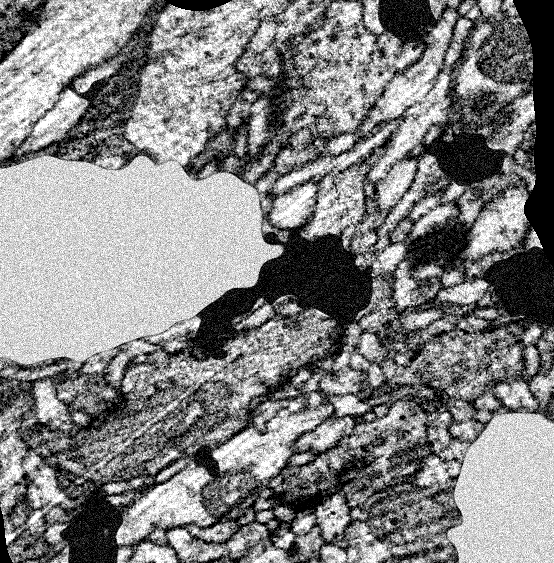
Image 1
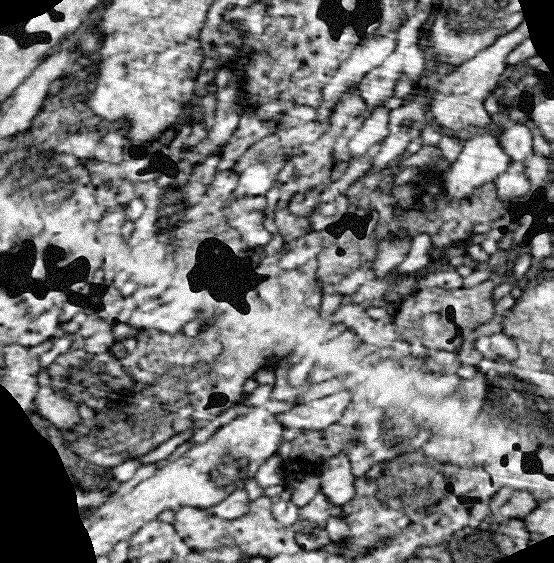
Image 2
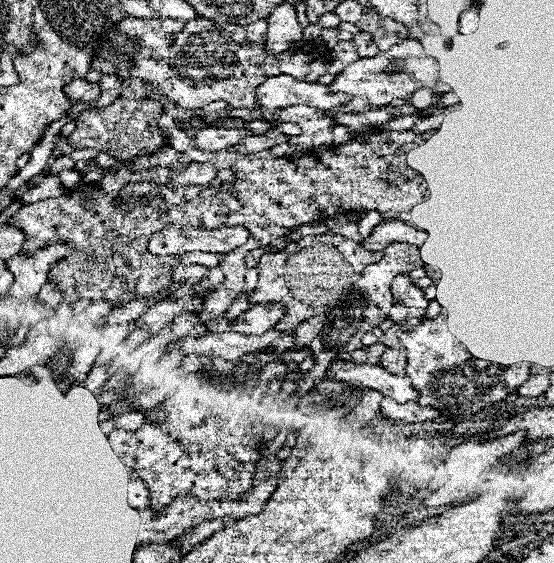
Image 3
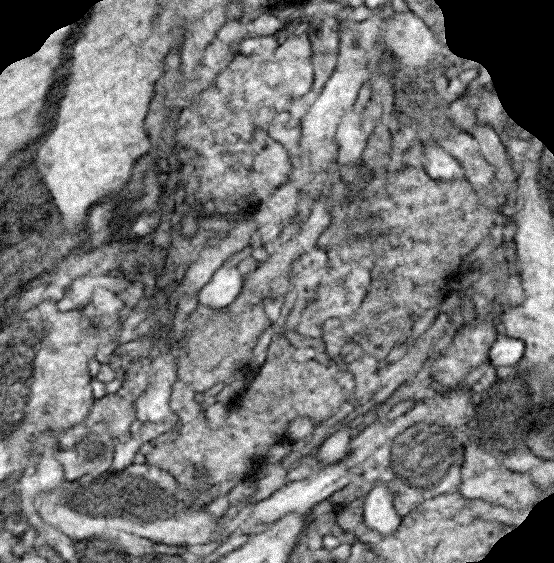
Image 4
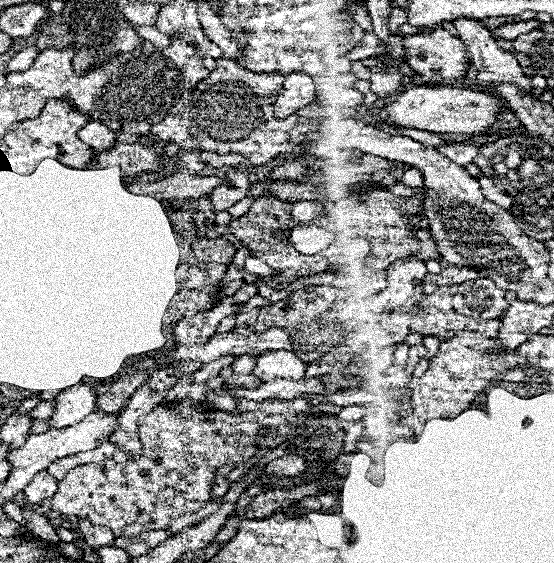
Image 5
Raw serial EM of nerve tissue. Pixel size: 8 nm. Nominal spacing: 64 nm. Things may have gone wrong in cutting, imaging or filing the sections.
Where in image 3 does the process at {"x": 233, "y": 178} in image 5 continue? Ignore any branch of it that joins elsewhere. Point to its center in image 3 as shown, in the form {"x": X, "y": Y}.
{"x": 197, "y": 174}

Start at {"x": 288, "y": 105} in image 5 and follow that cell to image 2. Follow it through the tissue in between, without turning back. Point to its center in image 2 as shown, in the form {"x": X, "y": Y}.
{"x": 335, "y": 481}

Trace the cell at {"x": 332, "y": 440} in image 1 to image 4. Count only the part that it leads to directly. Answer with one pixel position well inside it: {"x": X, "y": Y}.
{"x": 297, "y": 497}

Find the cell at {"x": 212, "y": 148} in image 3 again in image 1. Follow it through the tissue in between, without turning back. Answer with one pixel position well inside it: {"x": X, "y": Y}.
{"x": 345, "y": 380}

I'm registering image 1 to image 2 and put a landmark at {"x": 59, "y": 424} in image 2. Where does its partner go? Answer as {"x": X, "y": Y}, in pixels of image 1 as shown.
{"x": 59, "y": 439}

